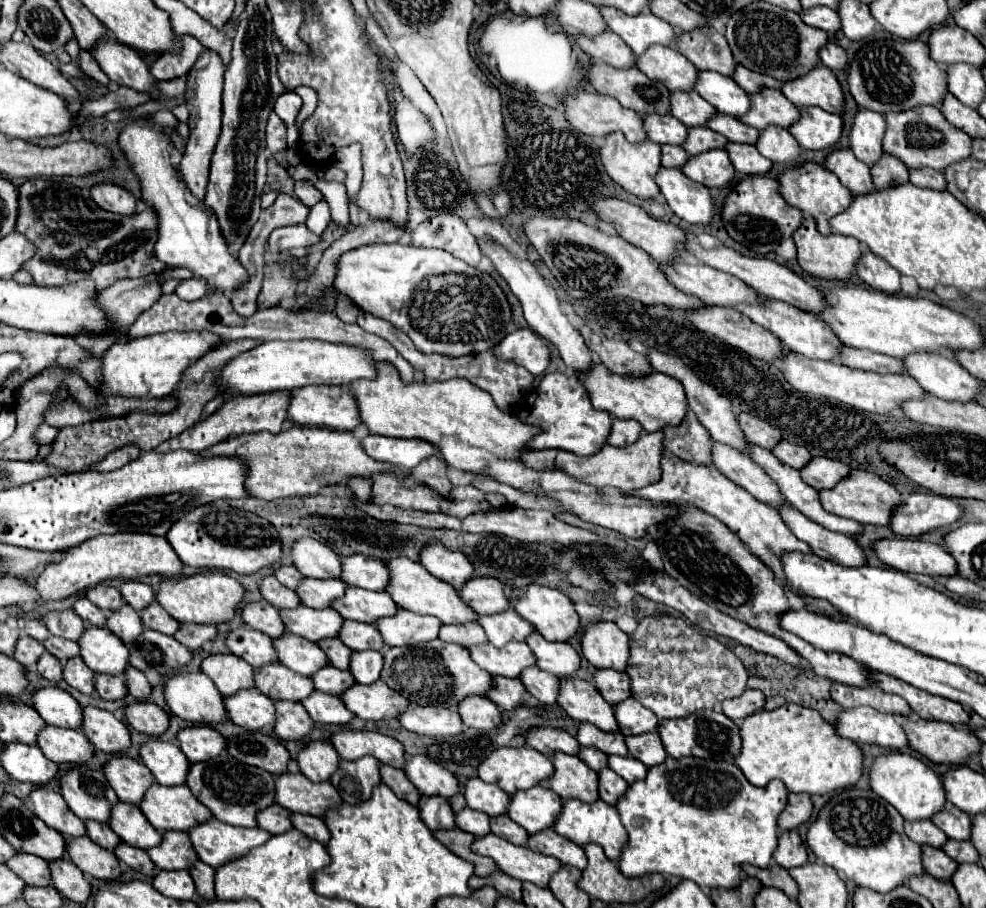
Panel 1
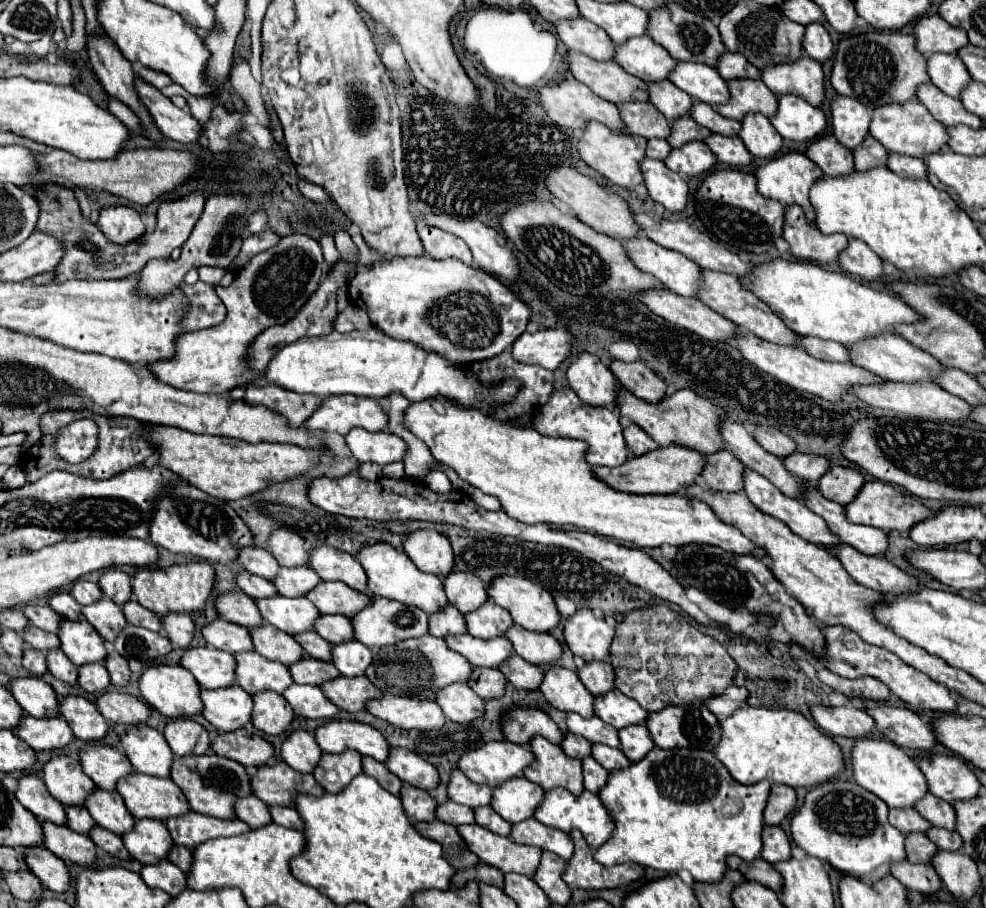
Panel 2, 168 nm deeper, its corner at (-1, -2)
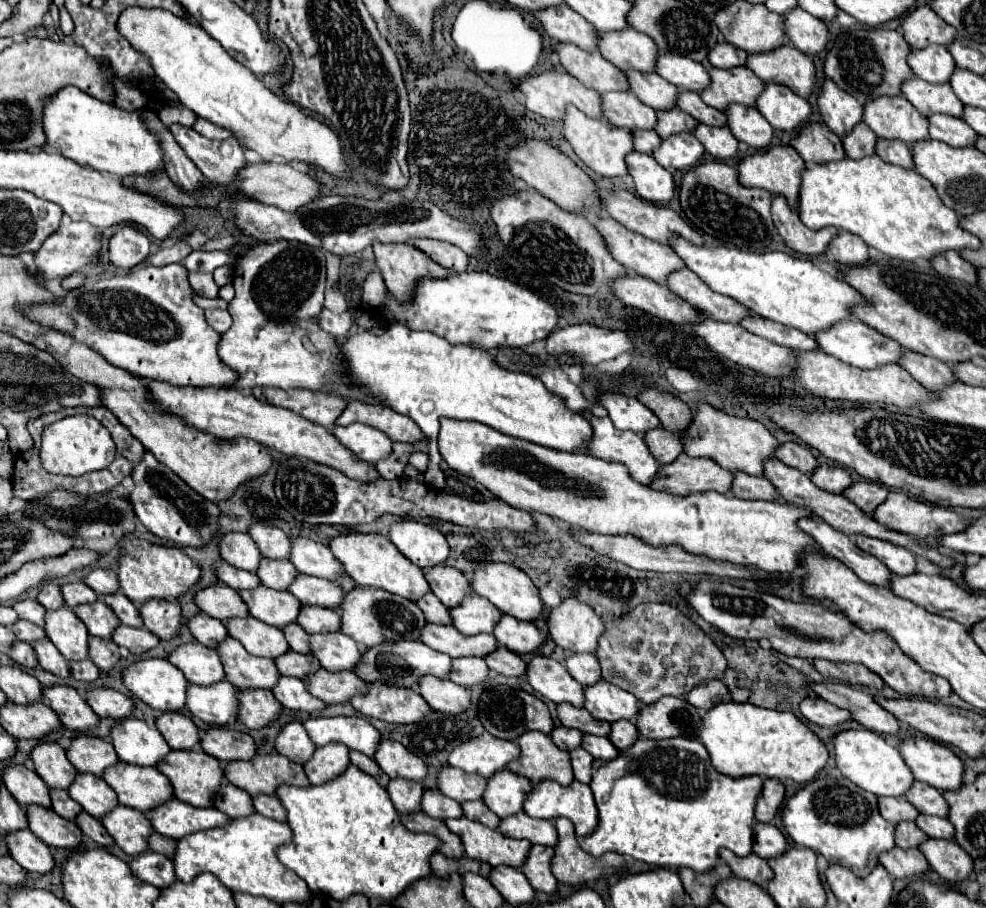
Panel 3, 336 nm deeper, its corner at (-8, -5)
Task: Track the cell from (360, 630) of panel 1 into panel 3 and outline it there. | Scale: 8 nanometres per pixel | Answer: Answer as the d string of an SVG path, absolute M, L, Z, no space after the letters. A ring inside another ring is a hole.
M303 605L303 611L299 611L297 623L311 635L313 633L329 633L329 631L339 631L341 615L337 609Z

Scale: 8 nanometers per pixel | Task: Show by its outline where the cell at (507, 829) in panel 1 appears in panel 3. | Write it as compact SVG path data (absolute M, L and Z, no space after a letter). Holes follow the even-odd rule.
M483 801L461 803L461 807L463 807L463 817L467 817L467 819L471 819L471 821L479 821L479 823L491 827L491 829L497 829L499 817L497 817L493 811L489 811Z

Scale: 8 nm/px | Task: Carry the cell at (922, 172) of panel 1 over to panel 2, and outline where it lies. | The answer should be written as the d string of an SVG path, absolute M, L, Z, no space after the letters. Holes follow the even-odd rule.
M890 154L890 158L888 158L888 168L890 168L892 172L896 172L898 176L902 176L902 178L910 178L910 180L926 180L926 178L928 178L926 162L920 160L920 158Z

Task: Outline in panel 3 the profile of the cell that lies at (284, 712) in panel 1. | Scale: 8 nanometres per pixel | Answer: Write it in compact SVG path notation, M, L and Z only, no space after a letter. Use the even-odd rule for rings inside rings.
M239 689L239 721L249 729L269 725L281 711L281 705L269 689Z

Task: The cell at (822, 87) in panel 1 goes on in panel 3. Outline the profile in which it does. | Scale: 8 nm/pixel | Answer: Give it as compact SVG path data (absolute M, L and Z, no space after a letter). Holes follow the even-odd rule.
M787 45L769 53L751 53L745 63L759 79L783 83L801 97L809 97L815 85L815 67L809 55Z

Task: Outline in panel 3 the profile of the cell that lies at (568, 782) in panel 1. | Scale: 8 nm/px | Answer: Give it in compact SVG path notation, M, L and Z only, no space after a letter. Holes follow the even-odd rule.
M527 731L515 739L521 753L519 759L507 765L509 771L527 777L531 783L541 779L553 779L561 785L573 781L573 769L567 751L555 747L549 735L539 731Z

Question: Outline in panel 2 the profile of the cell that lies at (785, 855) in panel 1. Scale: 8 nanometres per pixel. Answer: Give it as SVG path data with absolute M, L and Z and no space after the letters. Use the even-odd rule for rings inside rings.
M766 826L762 832L764 846L762 846L762 858L770 864L784 862L792 858L792 846L786 836L786 832L780 826Z

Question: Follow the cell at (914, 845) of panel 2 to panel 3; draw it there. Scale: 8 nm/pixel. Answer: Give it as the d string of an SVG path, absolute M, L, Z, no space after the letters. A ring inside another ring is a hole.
M897 823L895 825L895 845L897 847L919 847L927 835L915 823Z

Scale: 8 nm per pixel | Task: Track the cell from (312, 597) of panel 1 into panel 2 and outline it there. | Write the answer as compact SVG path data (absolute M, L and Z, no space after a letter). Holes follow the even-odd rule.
M280 568L278 576L274 578L274 586L286 598L302 598L312 588L320 584L320 576L312 572L312 568Z

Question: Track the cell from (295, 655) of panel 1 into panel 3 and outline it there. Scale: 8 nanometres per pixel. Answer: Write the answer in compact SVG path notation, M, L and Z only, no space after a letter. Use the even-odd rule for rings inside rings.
M255 617L227 619L225 627L229 637L235 637L237 641L241 641L251 655L275 659L289 651L283 631L275 627L267 627L265 623L259 623Z

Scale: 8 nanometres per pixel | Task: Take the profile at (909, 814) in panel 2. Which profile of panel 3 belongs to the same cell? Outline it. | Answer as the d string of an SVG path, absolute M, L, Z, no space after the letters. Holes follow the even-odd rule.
M877 797L879 799L879 811L889 823L899 823L899 821L915 821L919 811L907 803L905 797Z

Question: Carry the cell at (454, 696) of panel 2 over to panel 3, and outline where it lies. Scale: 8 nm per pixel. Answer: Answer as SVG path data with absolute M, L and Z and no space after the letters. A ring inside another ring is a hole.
M425 675L423 679L419 679L419 695L431 709L449 715L465 711L471 703L471 695L465 687L459 687L449 679L435 679L433 675Z

